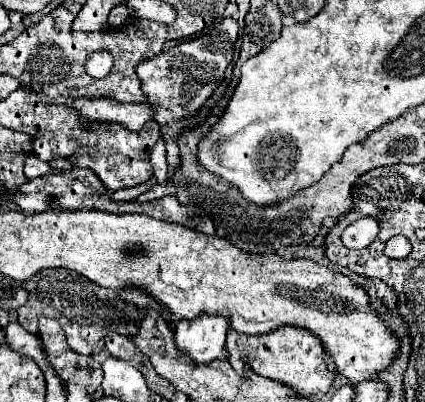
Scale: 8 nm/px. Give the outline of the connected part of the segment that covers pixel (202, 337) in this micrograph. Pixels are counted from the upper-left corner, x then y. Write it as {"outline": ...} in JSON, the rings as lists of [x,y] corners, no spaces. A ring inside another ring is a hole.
{"outline":[[[201,314],[199,318],[179,320],[175,324],[175,342],[177,348],[187,352],[195,362],[211,362],[215,358],[227,358],[227,330],[227,318]]]}

